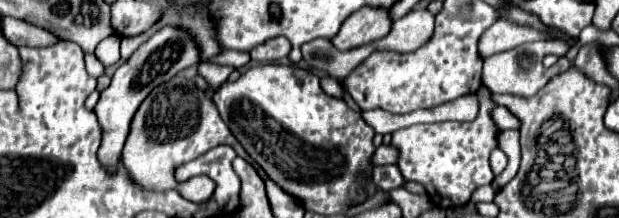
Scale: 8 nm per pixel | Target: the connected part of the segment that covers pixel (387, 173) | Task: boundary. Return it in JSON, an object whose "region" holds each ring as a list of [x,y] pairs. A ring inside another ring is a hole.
{"region":[[[376,166],[374,168],[374,184],[384,190],[390,192],[394,188],[402,188],[406,184],[404,176],[400,174],[398,166]]]}

